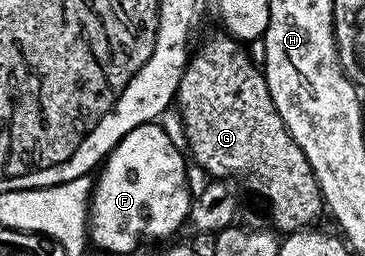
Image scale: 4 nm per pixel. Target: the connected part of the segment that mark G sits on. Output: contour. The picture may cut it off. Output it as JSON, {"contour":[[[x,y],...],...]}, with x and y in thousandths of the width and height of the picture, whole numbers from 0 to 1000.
{"contour":[[[630,137],[589,141],[556,172],[545,207],[526,215],[501,262],[496,320],[479,359],[477,402],[490,406],[485,449],[501,484],[507,578],[521,621],[548,641],[570,691],[658,695],[690,688],[699,734],[721,762],[732,793],[732,844],[742,855],[740,887],[756,910],[814,906],[866,871],[874,840],[888,840],[885,762],[874,754],[874,715],[863,703],[858,664],[814,555],[792,523],[770,445],[748,414],[732,313],[721,270],[690,234],[679,191]]]}

